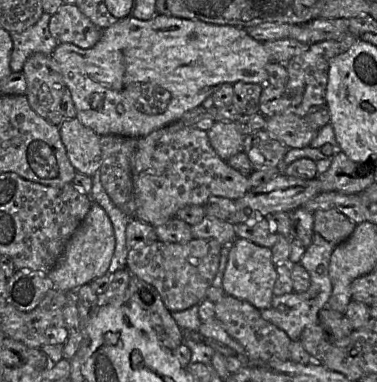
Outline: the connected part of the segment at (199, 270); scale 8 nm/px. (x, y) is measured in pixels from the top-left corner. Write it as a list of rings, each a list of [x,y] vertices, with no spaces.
[[[192,239],[185,244],[157,240],[143,247],[130,249],[127,254],[126,268],[131,275],[155,287],[170,312],[184,311],[194,305],[199,305],[206,298],[206,292],[212,286],[218,272],[222,247],[215,239]]]

